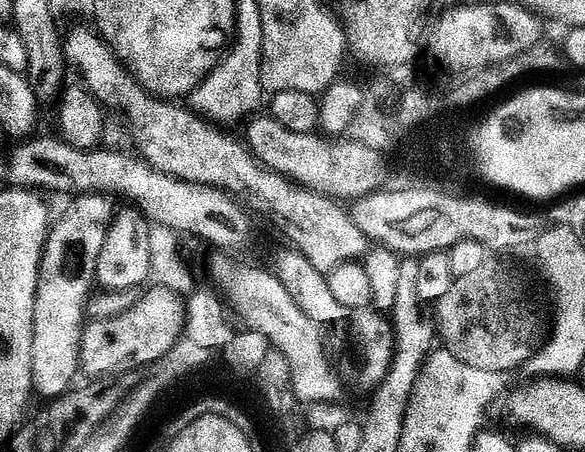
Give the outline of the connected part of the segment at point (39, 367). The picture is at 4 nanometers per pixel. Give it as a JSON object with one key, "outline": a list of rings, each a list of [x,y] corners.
{"outline":[[[100,192],[81,193],[72,196],[61,217],[50,226],[40,261],[39,283],[36,285],[35,319],[32,335],[32,383],[40,397],[59,397],[70,387],[73,377],[81,371],[82,339],[87,332],[85,315],[89,305],[89,293],[96,284],[97,261],[103,249],[105,237],[117,215],[117,206]]]}

